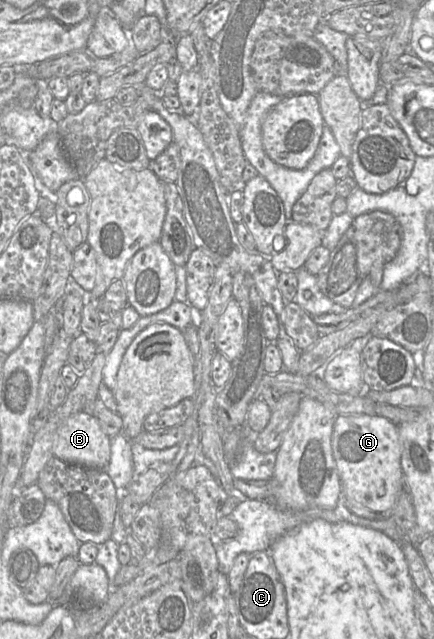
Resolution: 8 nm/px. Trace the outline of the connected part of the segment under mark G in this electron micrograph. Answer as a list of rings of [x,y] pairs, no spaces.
[[[338,415],[334,421],[331,446],[342,497],[376,513],[389,513],[403,480],[398,425],[379,415]]]

